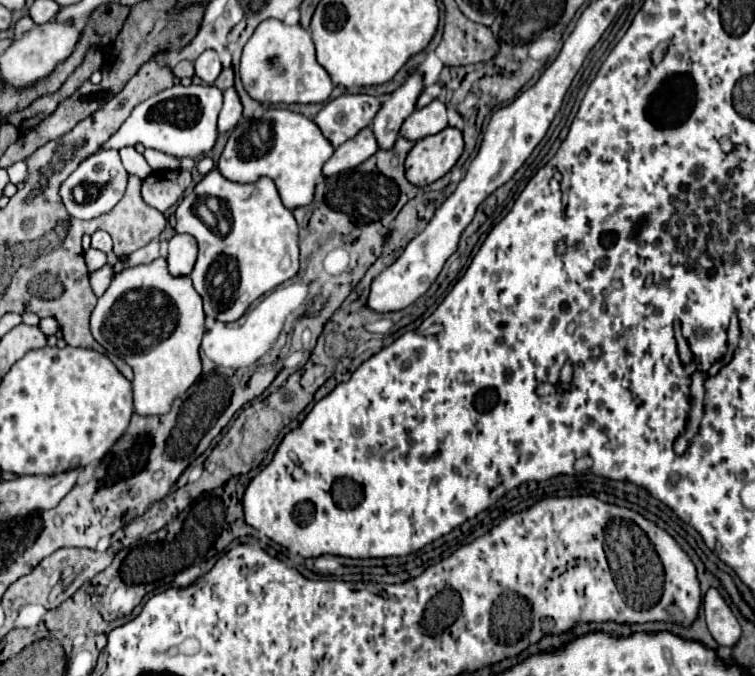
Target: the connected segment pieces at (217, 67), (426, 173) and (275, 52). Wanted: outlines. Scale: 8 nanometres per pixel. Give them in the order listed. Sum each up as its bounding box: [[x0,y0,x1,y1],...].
[[195,50,221,84],[405,126,463,186],[239,18,333,104]]

